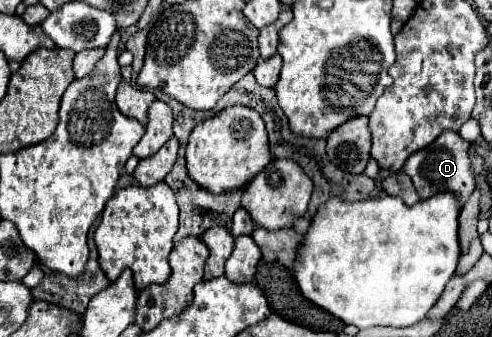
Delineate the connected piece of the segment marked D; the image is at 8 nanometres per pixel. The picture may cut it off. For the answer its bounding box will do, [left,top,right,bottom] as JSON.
[403,132,475,206]

